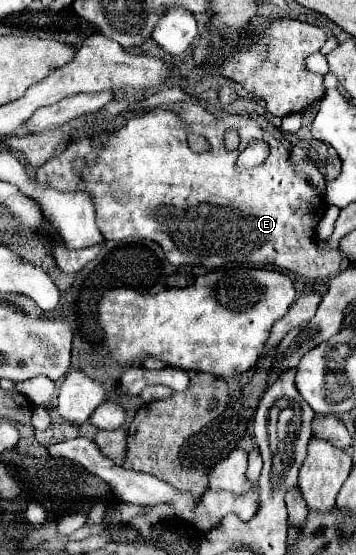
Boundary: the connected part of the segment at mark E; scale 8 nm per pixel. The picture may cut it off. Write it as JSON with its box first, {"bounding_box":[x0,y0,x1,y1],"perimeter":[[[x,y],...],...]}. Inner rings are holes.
{"bounding_box":[35,109,339,279],"perimeter":[[[153,109],[143,117],[129,119],[119,131],[107,135],[107,145],[97,159],[93,159],[81,175],[73,169],[75,157],[87,157],[91,153],[91,141],[79,139],[67,145],[67,149],[49,159],[45,165],[37,169],[35,179],[47,183],[59,191],[65,189],[85,189],[95,199],[99,231],[105,239],[125,239],[125,237],[141,237],[159,243],[165,251],[165,257],[171,265],[201,265],[207,269],[217,269],[221,263],[243,261],[243,263],[269,263],[281,269],[289,269],[297,275],[317,279],[317,277],[331,277],[339,273],[339,249],[323,251],[325,241],[317,239],[317,225],[325,215],[325,203],[321,193],[303,179],[293,163],[287,163],[287,147],[277,141],[273,135],[263,131],[249,115],[227,115],[217,123],[191,125],[191,131],[205,137],[211,145],[209,151],[195,153],[187,145],[187,131],[189,125],[181,123],[173,111],[167,109]],[[229,125],[237,125],[241,141],[263,139],[269,143],[271,153],[259,167],[251,167],[245,171],[237,169],[237,157],[243,149],[237,147],[233,151],[225,149],[223,133]]]}

